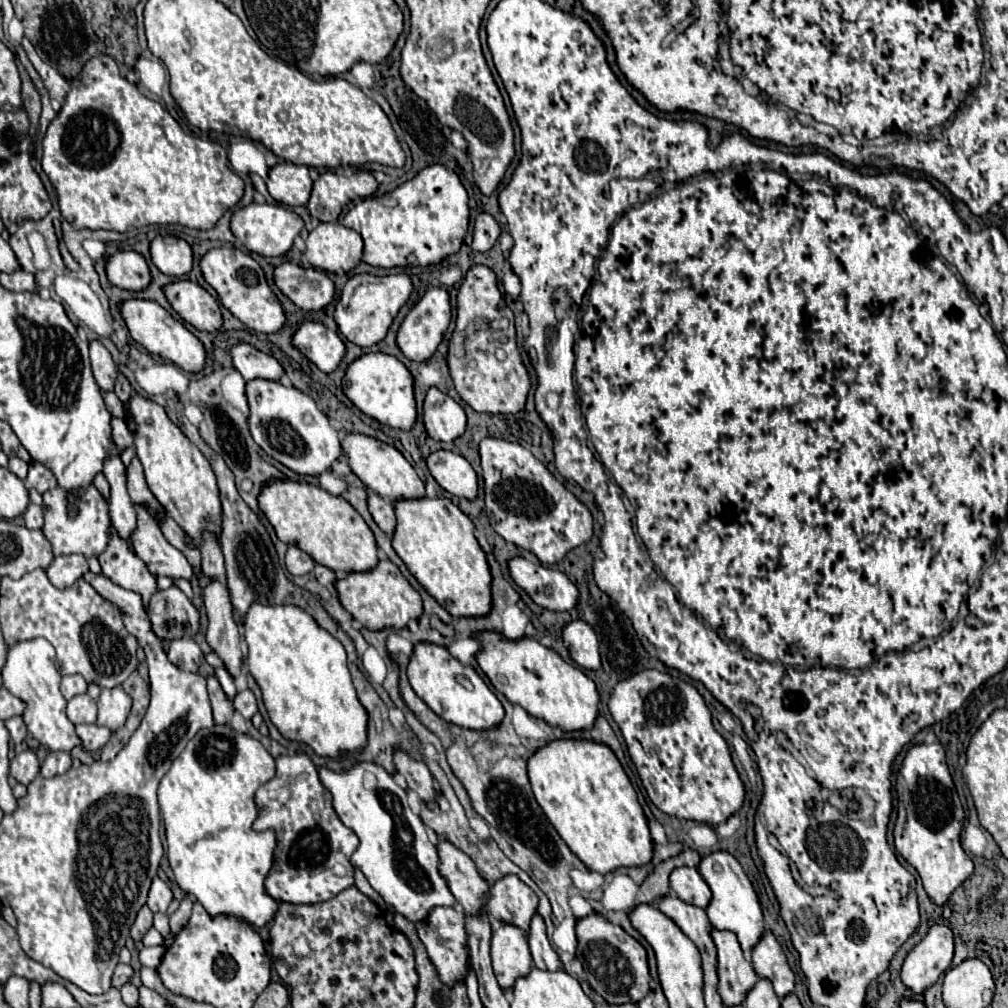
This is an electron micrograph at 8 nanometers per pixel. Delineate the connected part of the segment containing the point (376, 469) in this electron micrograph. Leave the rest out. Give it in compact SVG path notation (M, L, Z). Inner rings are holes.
M350 432L342 438L342 452L348 458L348 464L350 464L352 472L368 488L378 492L382 498L398 500L398 498L420 498L420 496L424 496L422 480L418 478L412 464L394 446L388 446L388 444L384 444L384 442L380 442L372 436Z

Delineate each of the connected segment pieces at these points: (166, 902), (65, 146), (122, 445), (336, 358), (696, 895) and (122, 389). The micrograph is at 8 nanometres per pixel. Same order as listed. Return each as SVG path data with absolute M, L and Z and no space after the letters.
M154 878L152 888L148 892L148 908L152 912L166 912L172 902L172 890L160 878Z
M98 56L92 58L84 64L80 76L74 80L72 90L68 92L62 110L58 112L56 120L48 126L48 132L42 140L44 146L44 156L42 156L42 170L48 174L50 182L54 184L56 192L58 192L58 200L60 200L60 210L62 216L74 226L74 228L104 228L104 230L116 230L116 232L126 232L128 226L146 226L146 224L180 224L180 226L188 226L194 230L212 230L218 220L226 214L226 210L232 210L238 200L244 194L244 180L230 170L230 162L226 158L226 150L216 144L216 142L208 142L208 140L200 140L200 138L192 138L188 136L180 124L168 114L166 108L162 108L158 102L146 98L134 84L130 84L126 78L120 76L116 62L110 56Z
M120 418L112 420L112 436L114 436L120 450L126 450L126 448L130 448L134 444L134 438L130 436L130 432L126 428L126 422L120 420Z
M302 322L292 334L292 346L326 374L340 364L346 350L340 336L320 322Z
M674 868L674 872L670 872L670 890L684 902L700 908L706 908L712 896L696 868Z
M122 374L118 376L118 382L116 382L114 392L116 392L116 396L124 402L124 408L126 408L126 410L130 410L130 404L128 404L128 402L130 402L130 396L132 396L132 392L134 392L134 390L130 388L128 380L126 380Z

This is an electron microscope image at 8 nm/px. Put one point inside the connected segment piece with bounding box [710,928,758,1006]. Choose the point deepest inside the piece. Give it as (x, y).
(736, 976)

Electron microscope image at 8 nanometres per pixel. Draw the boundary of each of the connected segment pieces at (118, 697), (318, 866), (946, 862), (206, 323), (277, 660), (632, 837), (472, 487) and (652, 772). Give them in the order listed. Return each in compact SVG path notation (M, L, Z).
M122 686L102 690L98 698L98 724L108 726L110 730L118 730L124 726L128 712L130 712L132 700L122 690Z
M292 754L292 756L278 756L276 758L276 776L268 780L256 792L256 804L260 806L260 816L254 822L254 830L276 830L276 852L274 852L274 868L266 878L266 890L278 902L322 902L334 898L338 892L346 890L354 884L352 878L352 864L350 856L358 846L358 838L350 828L346 828L338 814L334 812L330 792L326 792L324 784L318 778L318 770L306 754Z
M940 742L914 744L902 762L896 780L898 794L898 818L894 824L896 850L912 864L928 892L930 900L944 906L948 896L972 874L972 860L966 856L960 844L960 832L964 822L964 808L956 794L952 776L946 766L946 754Z
M176 280L166 284L162 292L184 322L206 332L214 332L220 328L220 308L202 286L190 280Z
M252 604L244 620L250 674L262 690L272 724L290 742L308 744L318 756L344 760L368 744L368 712L356 696L342 644L296 606Z
M566 738L566 740L552 740L546 746L538 748L528 758L528 780L536 802L544 810L550 824L568 844L568 848L592 870L600 874L608 874L620 866L640 866L650 862L652 858L652 838L646 824L646 816L642 806L638 804L636 792L618 762L616 754L600 742L588 738Z
M436 450L426 458L428 470L434 480L450 494L458 498L474 500L478 492L478 480L474 468L464 456L450 450Z
M642 670L614 686L608 708L614 722L622 730L642 786L656 808L670 816L698 820L710 826L724 822L730 814L740 810L744 802L744 784L734 768L726 740L714 730L712 714L692 684L660 670Z

